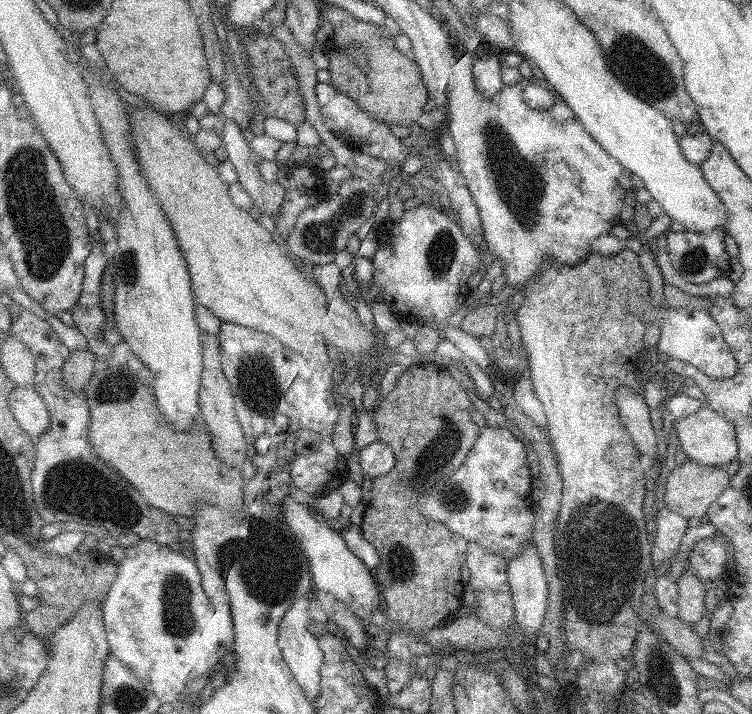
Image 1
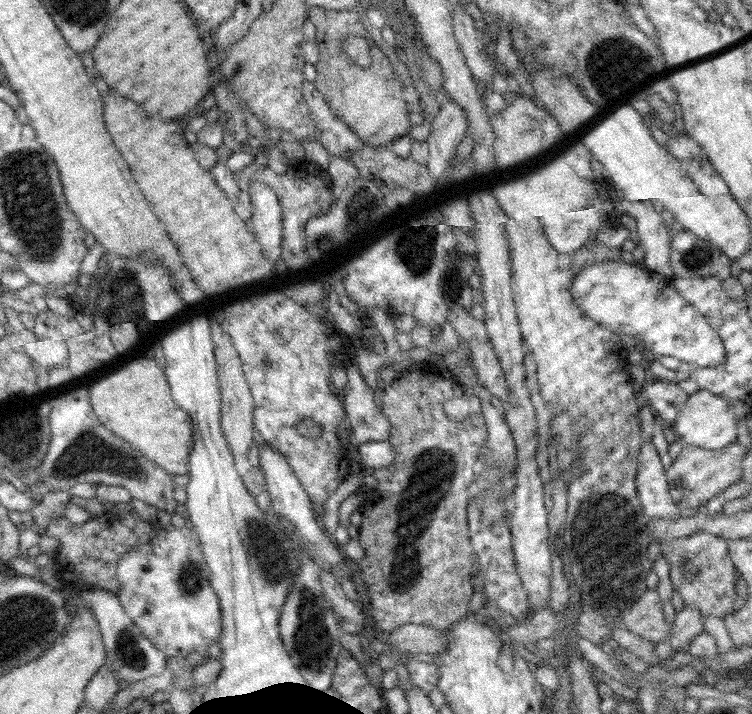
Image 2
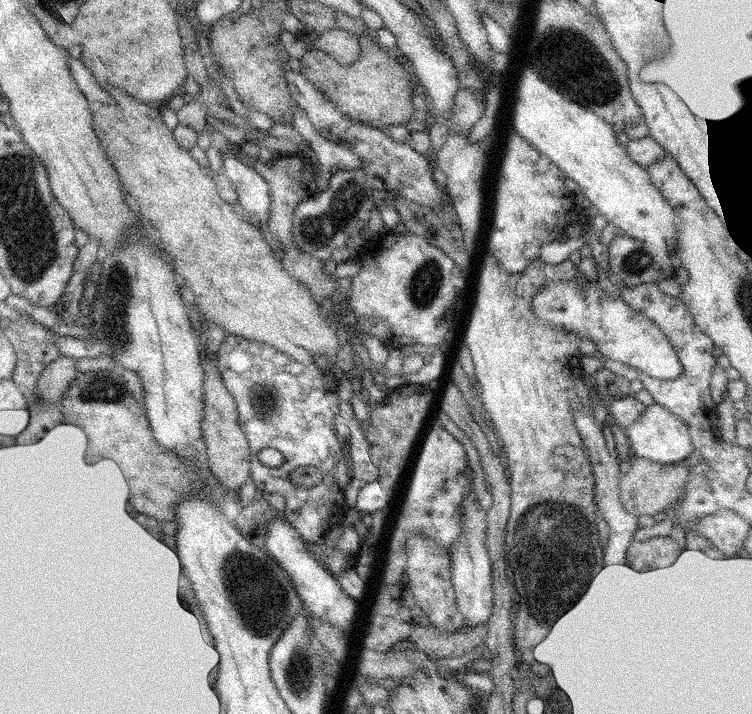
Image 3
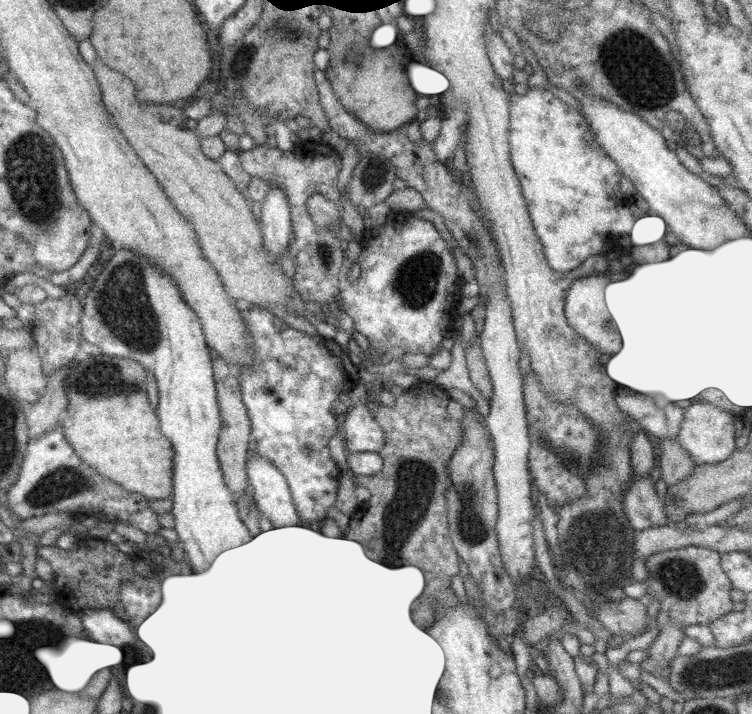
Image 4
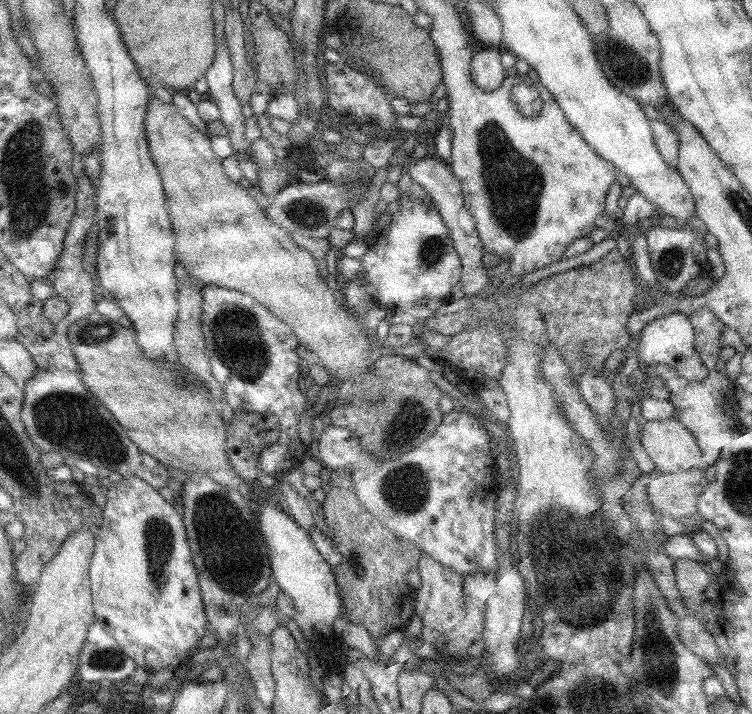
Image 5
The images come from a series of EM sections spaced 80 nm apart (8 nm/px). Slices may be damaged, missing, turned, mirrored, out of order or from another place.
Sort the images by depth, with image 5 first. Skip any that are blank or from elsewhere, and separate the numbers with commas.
5, 1, 3, 2, 4

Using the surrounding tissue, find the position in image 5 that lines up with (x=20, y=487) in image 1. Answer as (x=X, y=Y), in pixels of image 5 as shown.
(x=4, y=418)

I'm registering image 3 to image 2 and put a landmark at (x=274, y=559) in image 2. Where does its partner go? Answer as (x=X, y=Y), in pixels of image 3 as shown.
(x=263, y=597)

